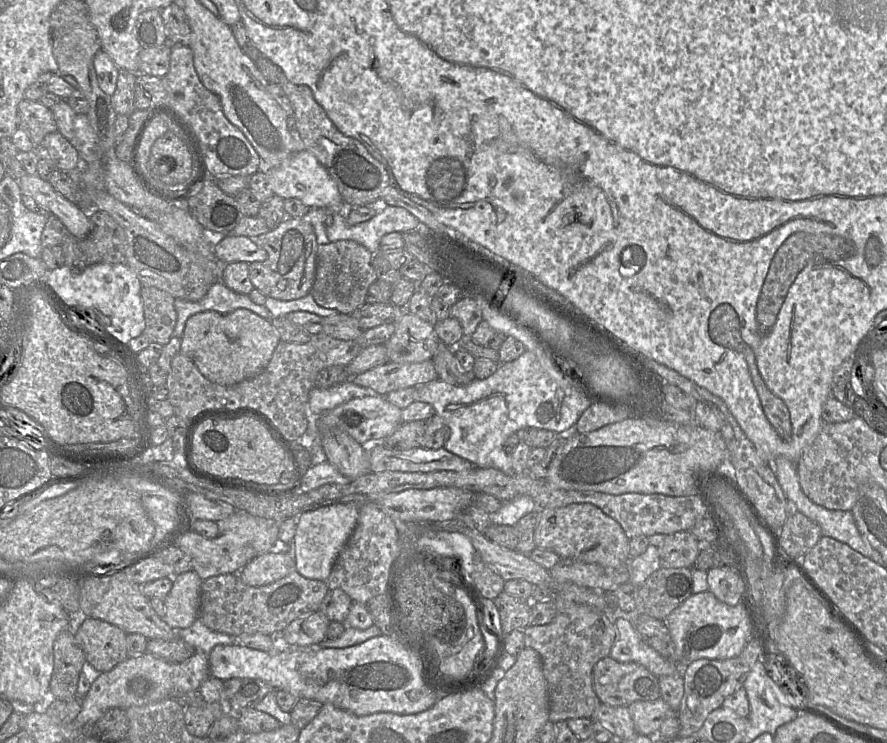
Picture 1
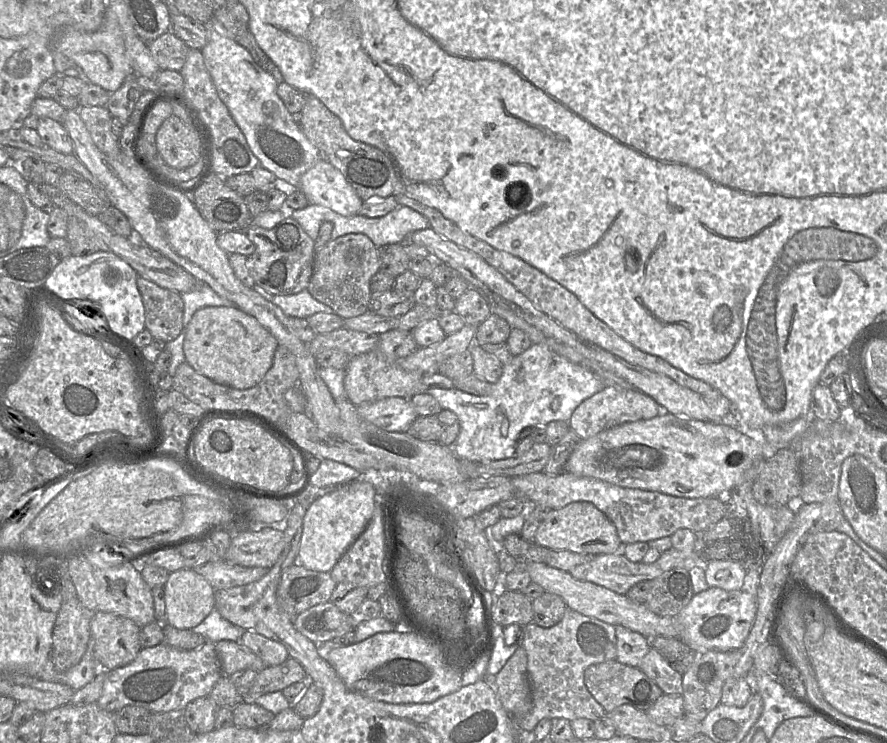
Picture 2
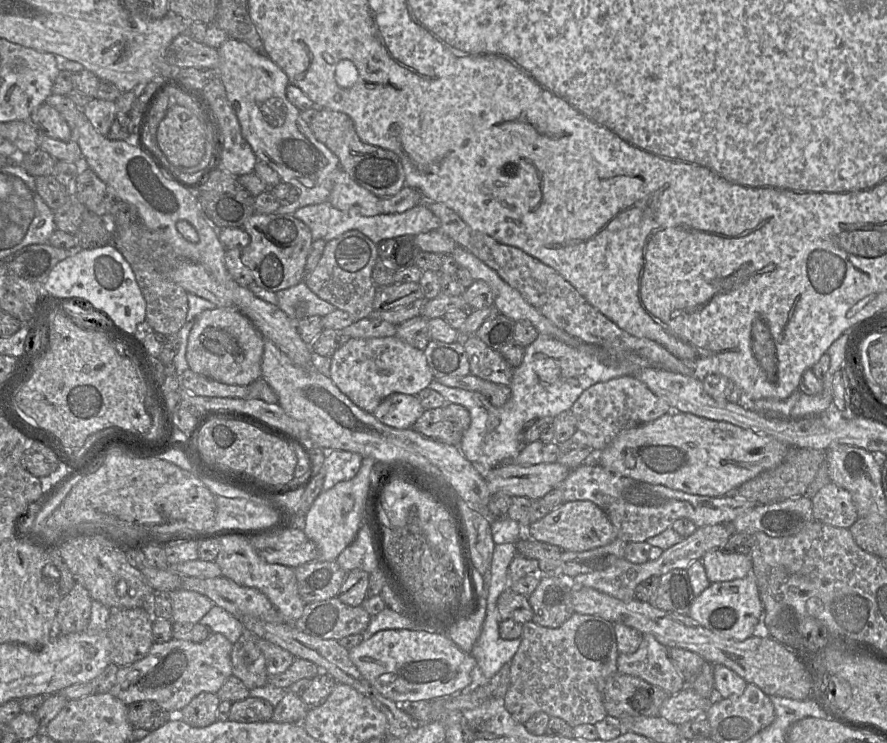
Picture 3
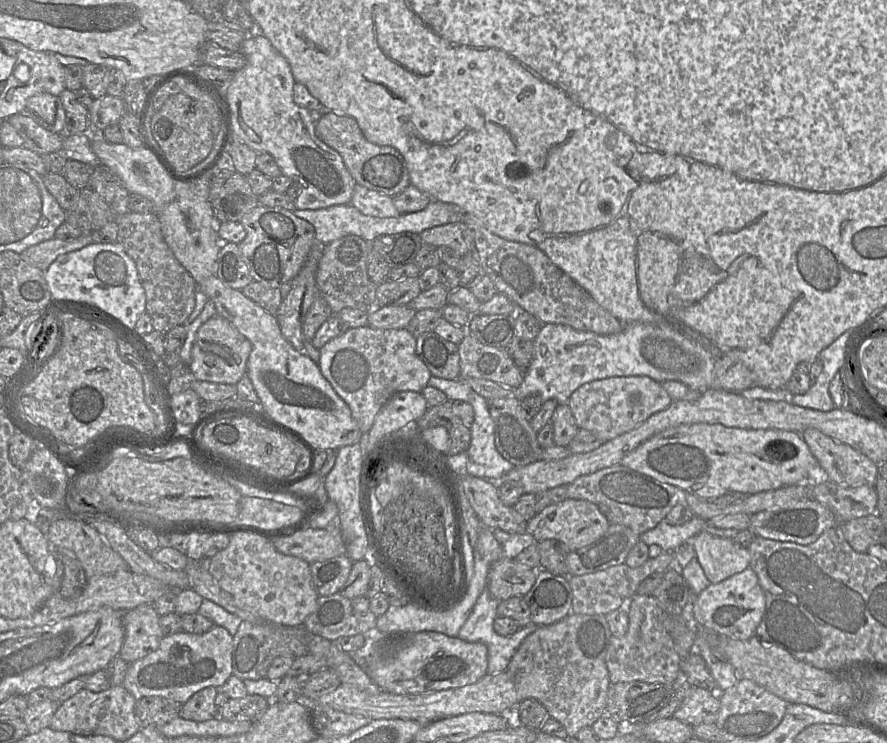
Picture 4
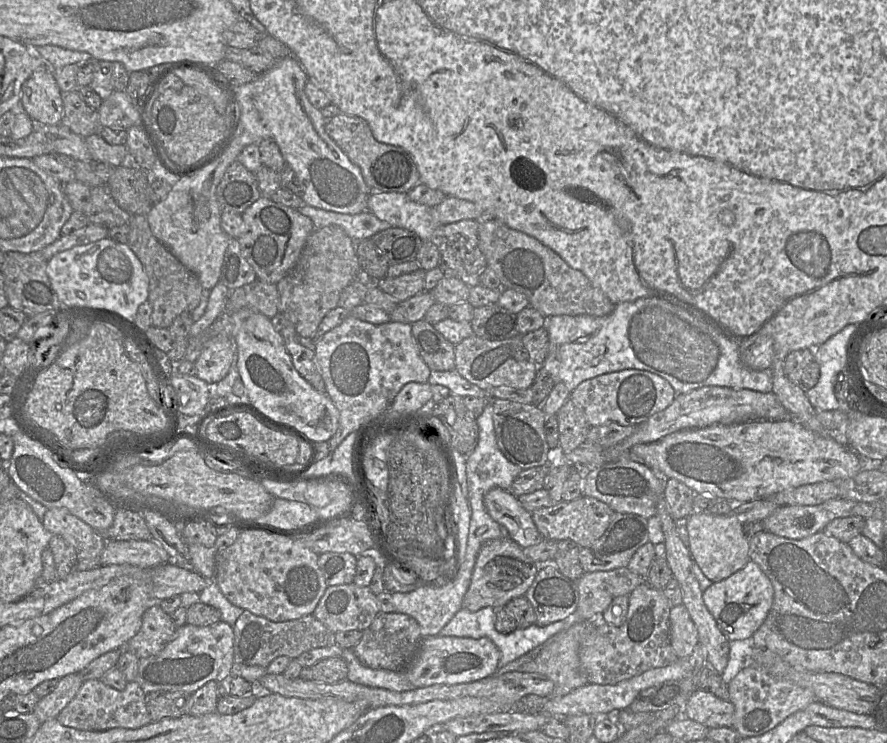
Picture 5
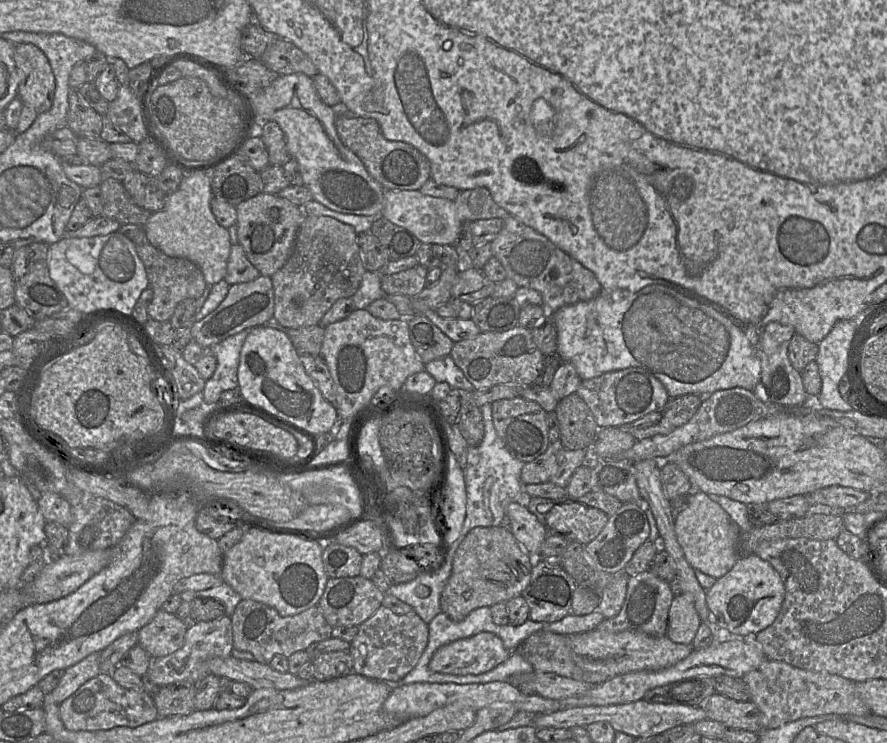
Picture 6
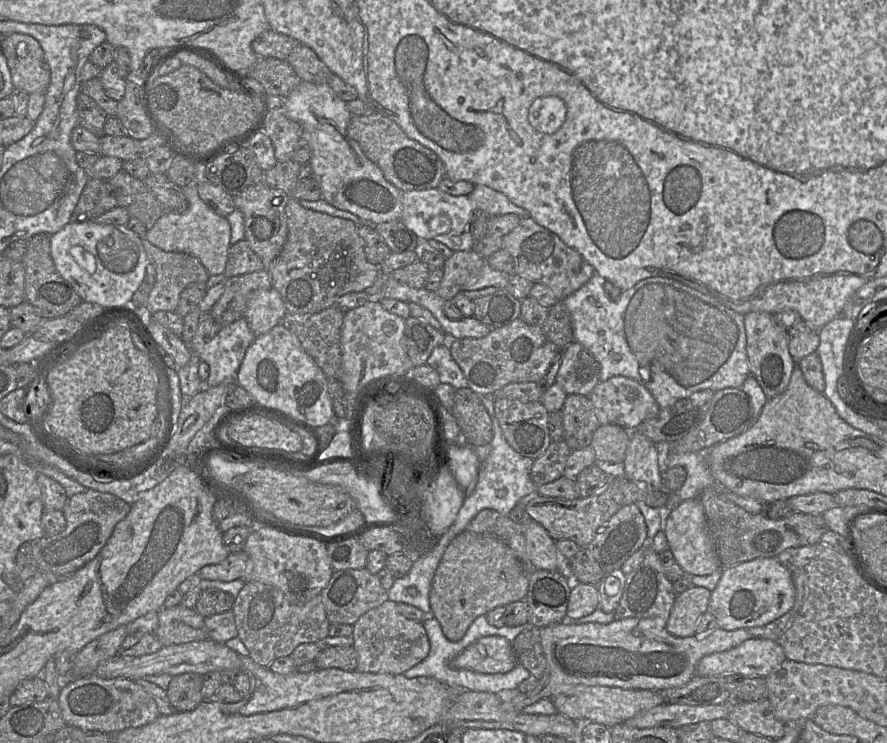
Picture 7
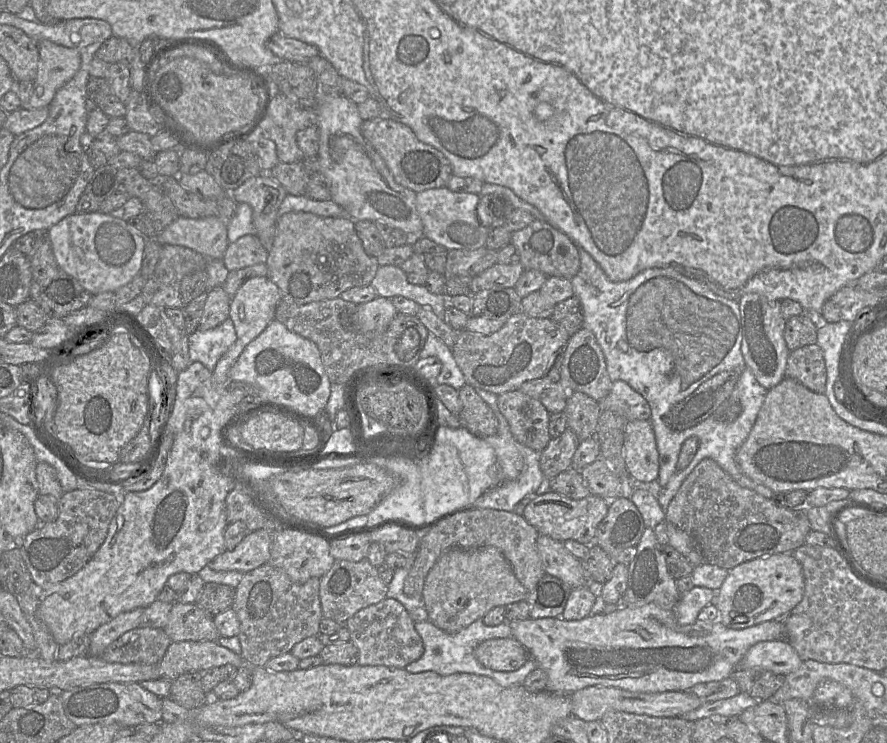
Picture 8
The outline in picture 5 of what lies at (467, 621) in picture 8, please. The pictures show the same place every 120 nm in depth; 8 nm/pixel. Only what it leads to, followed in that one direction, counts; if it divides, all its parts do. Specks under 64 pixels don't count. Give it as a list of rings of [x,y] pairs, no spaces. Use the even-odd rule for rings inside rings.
[[[501,537],[484,542],[477,554],[469,587],[462,601],[462,608],[471,612],[483,607],[499,609],[513,598],[524,596],[533,583],[539,564],[529,559],[510,537]]]

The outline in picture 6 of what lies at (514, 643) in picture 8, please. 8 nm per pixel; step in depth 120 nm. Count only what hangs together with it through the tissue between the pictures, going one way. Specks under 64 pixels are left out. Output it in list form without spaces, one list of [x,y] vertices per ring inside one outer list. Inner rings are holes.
[[[480,632],[442,645],[429,662],[432,672],[452,675],[478,675],[504,662],[510,655],[500,637]]]

